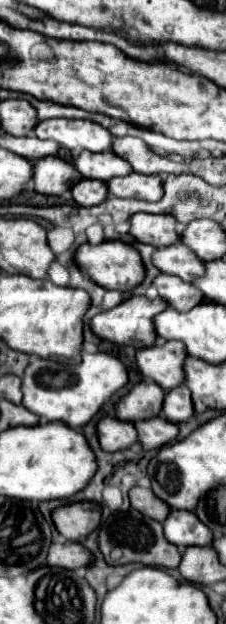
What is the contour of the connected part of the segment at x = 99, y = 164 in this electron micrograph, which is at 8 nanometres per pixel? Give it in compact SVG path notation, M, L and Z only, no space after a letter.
M111 150L105 152L81 152L73 156L73 166L83 178L99 178L99 180L109 180L111 176L123 176L131 172L131 166L117 156Z

